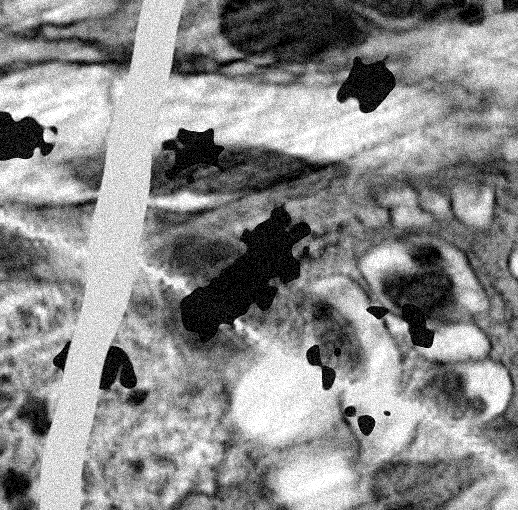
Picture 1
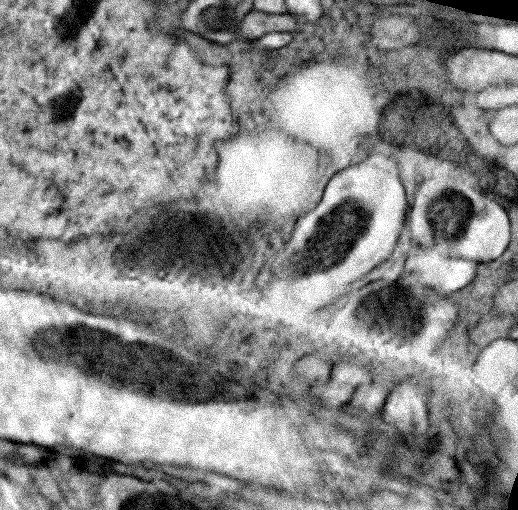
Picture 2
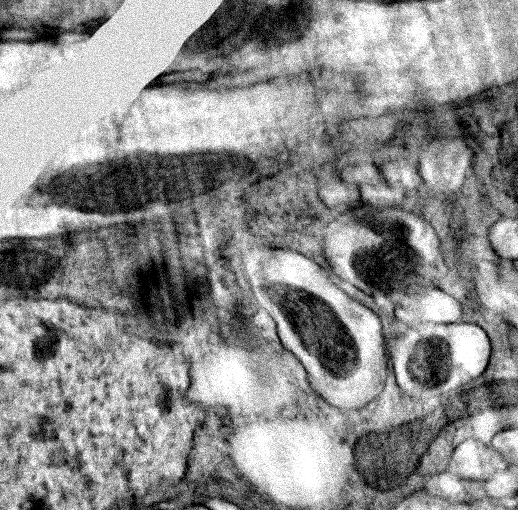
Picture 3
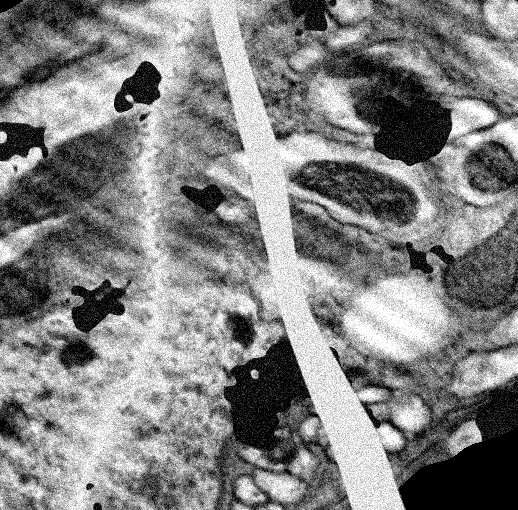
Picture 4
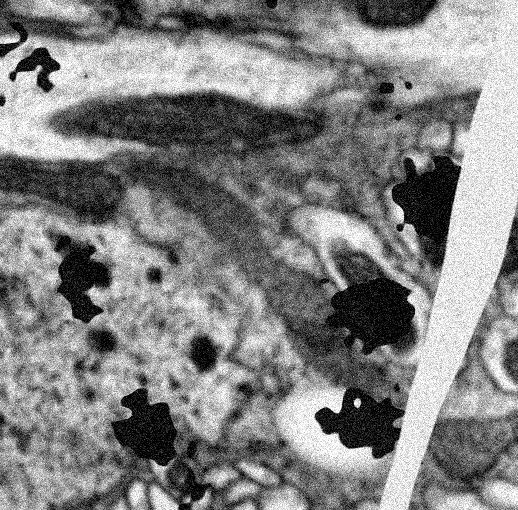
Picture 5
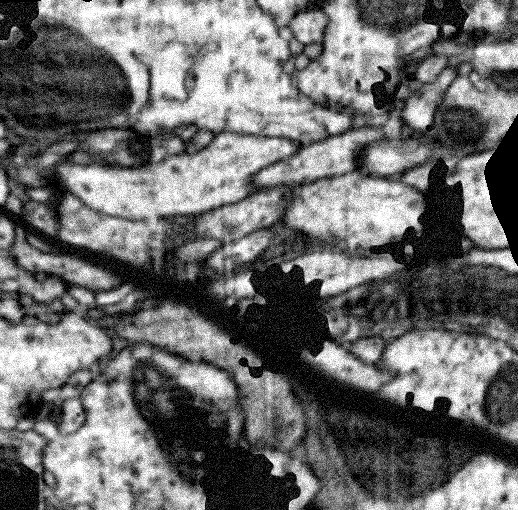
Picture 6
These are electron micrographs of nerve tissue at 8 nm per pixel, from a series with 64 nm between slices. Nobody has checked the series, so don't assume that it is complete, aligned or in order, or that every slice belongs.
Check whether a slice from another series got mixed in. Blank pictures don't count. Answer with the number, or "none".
6

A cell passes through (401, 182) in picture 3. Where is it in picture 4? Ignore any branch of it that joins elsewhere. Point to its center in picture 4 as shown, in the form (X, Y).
(350, 8)

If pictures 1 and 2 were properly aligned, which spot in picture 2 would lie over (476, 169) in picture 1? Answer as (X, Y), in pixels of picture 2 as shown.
(406, 436)

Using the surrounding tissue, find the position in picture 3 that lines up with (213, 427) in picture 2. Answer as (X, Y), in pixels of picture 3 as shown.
(251, 128)

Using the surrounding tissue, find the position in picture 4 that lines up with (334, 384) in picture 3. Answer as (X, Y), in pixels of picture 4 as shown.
(400, 231)

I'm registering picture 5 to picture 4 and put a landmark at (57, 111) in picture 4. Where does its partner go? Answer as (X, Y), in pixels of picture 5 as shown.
(229, 64)

